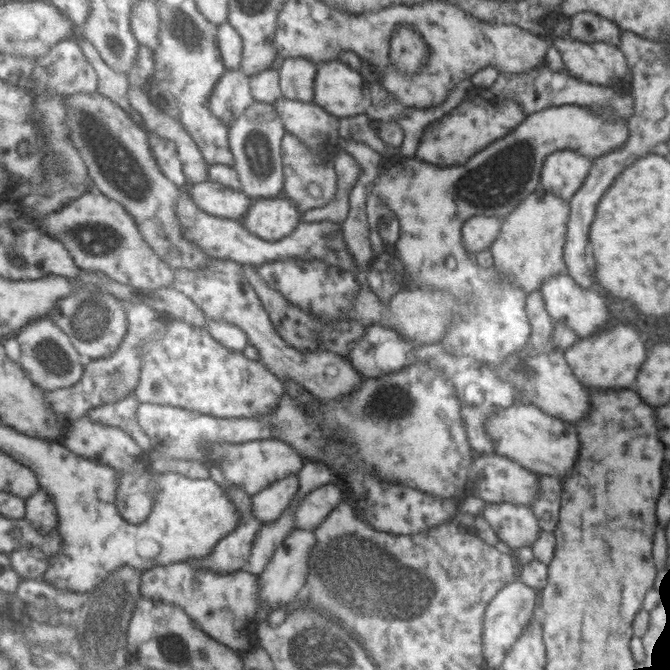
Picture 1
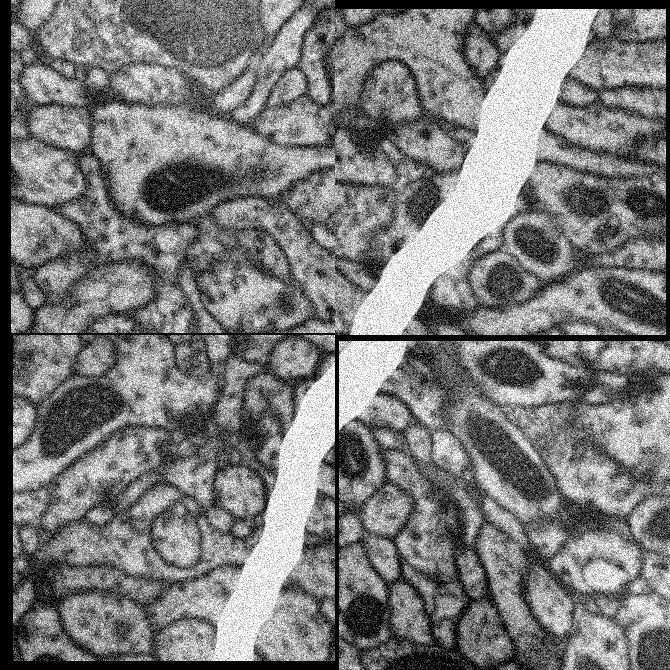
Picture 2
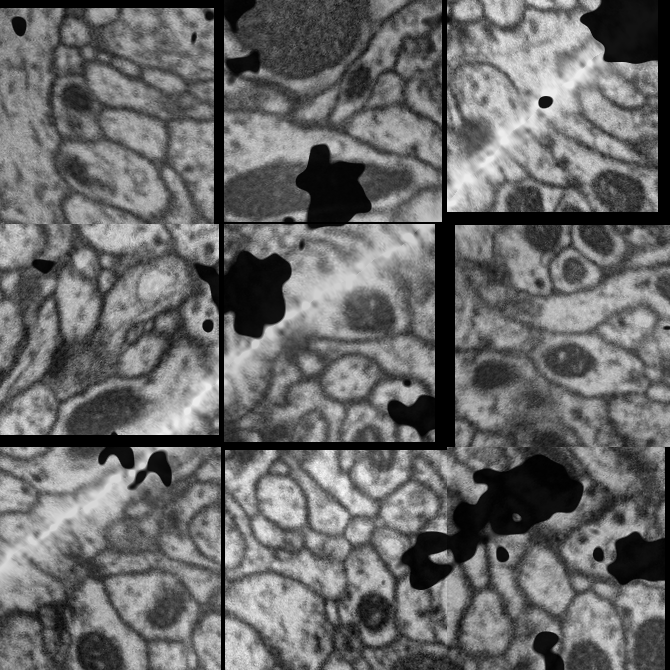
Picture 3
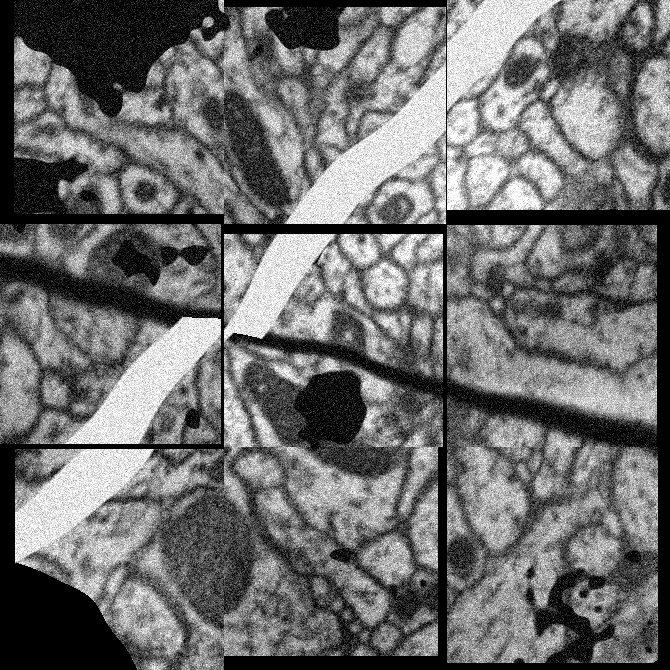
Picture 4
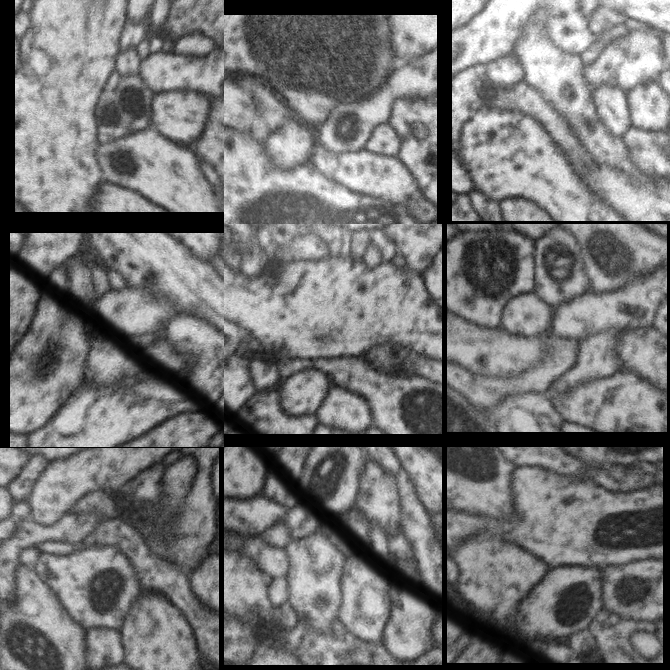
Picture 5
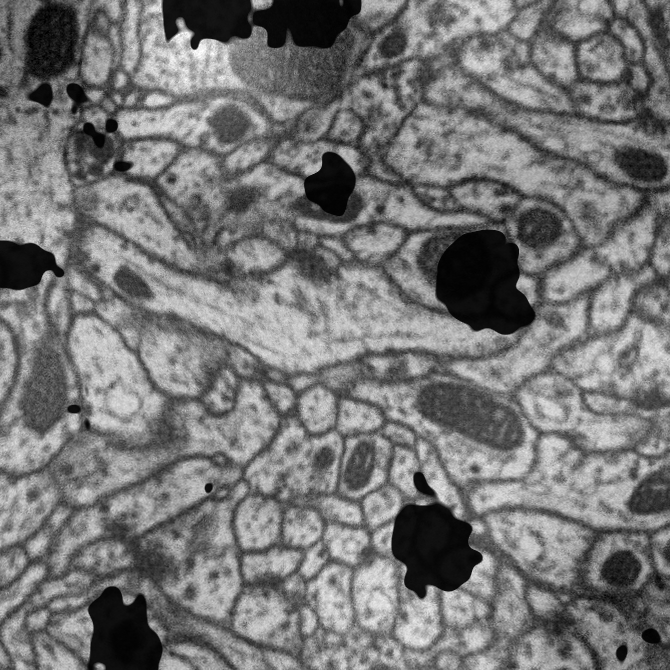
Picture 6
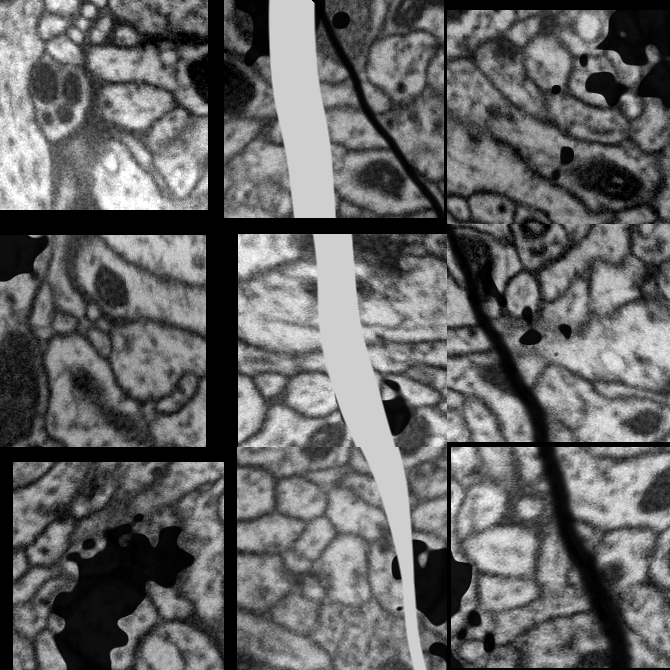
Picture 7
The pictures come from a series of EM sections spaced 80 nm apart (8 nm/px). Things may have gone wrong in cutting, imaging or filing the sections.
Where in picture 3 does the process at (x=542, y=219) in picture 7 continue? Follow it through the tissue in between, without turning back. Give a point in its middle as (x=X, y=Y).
(x=593, y=236)

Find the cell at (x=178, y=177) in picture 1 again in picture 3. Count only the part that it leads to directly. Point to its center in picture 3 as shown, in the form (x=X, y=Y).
(x=478, y=453)

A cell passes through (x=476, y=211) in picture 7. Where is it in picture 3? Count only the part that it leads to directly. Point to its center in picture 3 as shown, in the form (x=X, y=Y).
(x=537, y=162)

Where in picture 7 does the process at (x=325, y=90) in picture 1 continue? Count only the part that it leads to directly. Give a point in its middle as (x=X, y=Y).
(x=247, y=492)

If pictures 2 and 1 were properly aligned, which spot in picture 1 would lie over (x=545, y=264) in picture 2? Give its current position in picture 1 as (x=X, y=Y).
(x=48, y=340)

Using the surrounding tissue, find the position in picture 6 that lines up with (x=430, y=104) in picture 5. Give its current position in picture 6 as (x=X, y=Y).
(x=385, y=87)

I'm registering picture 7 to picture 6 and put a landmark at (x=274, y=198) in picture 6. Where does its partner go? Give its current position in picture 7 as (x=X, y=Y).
(x=271, y=173)

